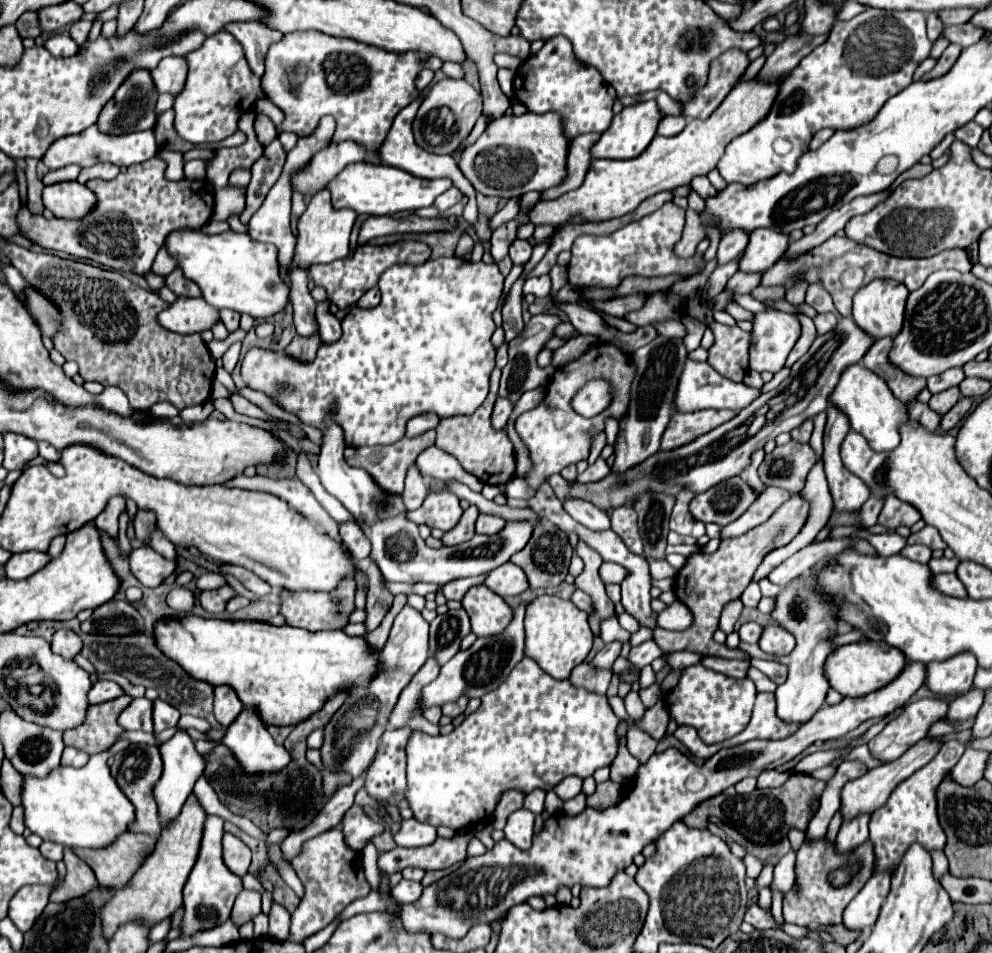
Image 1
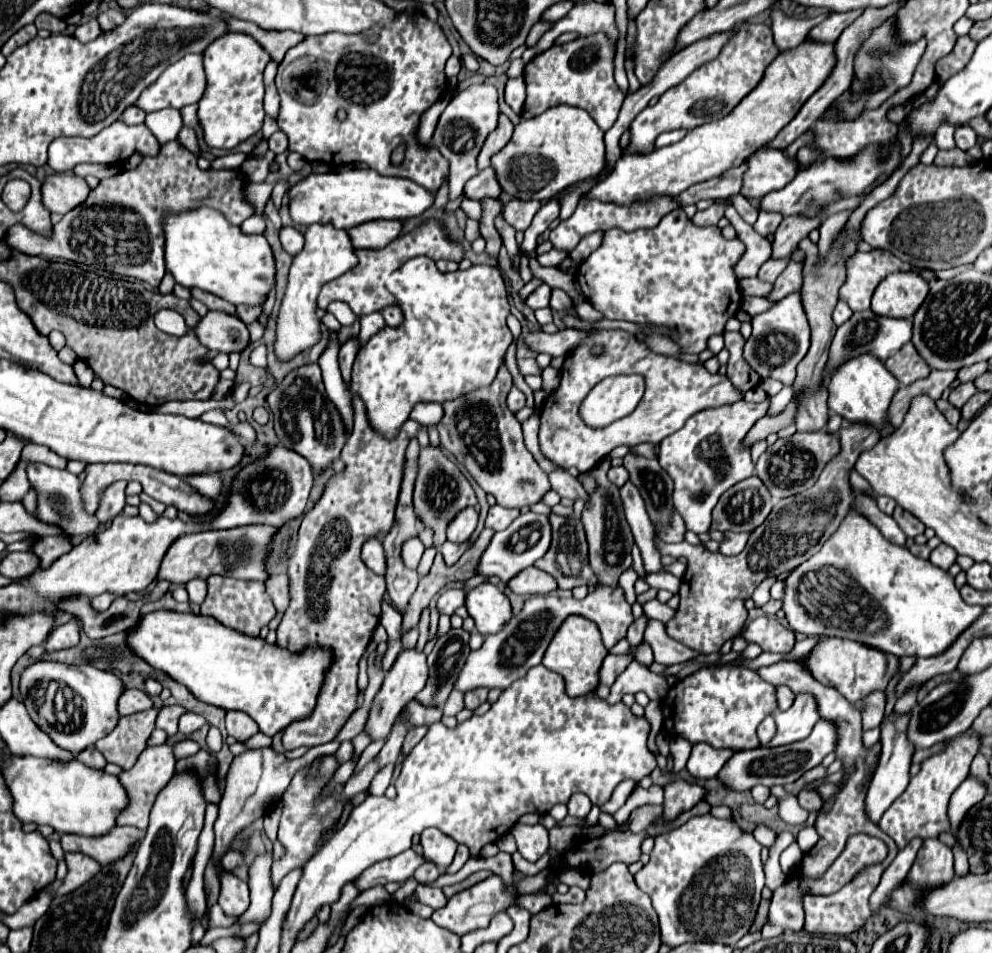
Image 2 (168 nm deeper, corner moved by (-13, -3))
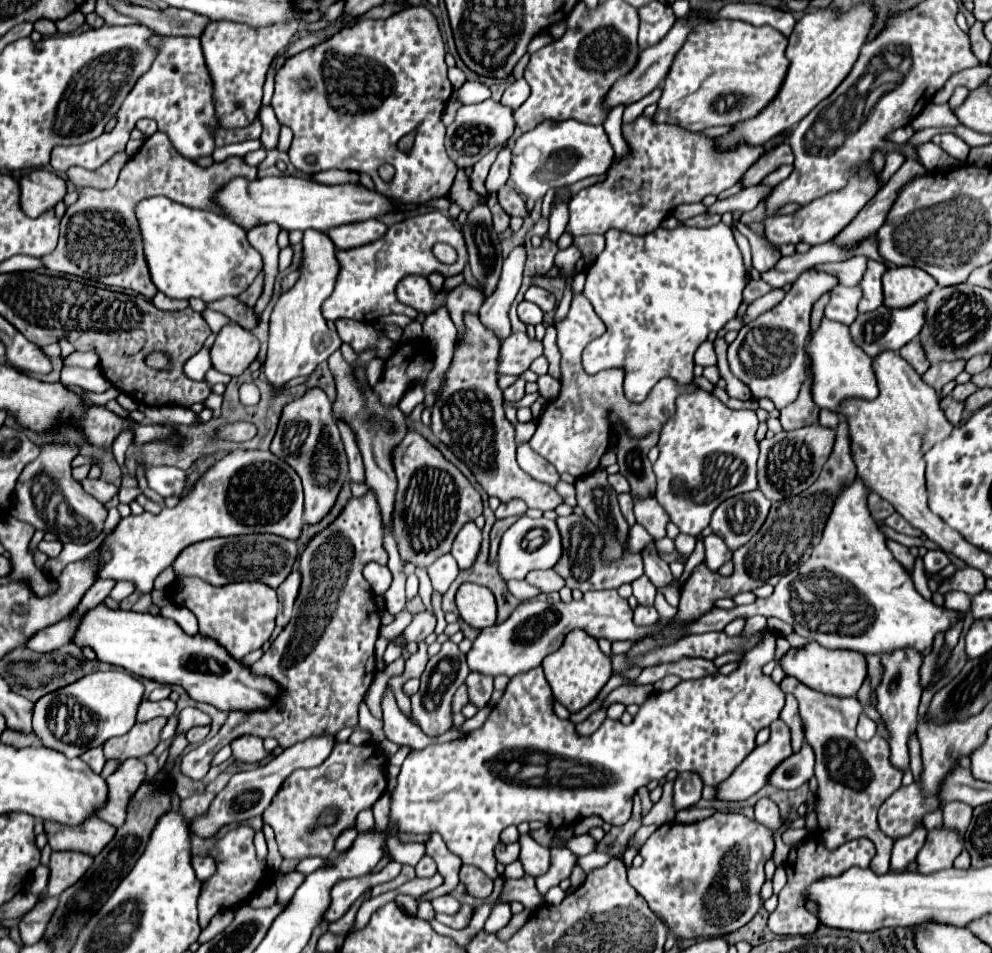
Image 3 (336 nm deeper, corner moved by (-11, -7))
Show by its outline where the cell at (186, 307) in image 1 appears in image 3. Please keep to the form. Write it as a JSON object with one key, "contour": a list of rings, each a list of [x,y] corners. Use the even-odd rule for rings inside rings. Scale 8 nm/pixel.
{"contour":[[[235,322],[223,326],[211,346],[213,368],[229,376],[243,374],[249,364],[257,358],[259,340],[245,328]]]}

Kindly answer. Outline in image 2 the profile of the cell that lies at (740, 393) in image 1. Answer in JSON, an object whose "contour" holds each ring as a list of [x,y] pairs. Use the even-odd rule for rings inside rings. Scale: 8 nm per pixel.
{"contour":[[[575,312],[563,314],[561,320],[567,328],[585,332],[585,338],[573,352],[565,356],[565,362],[561,366],[561,384],[553,394],[547,396],[541,408],[539,448],[547,458],[553,458],[559,466],[565,466],[565,470],[577,468],[581,474],[591,472],[599,460],[603,460],[613,448],[621,444],[629,448],[641,442],[659,444],[665,436],[677,432],[693,414],[705,408],[733,404],[743,398],[743,394],[733,388],[727,376],[709,374],[703,364],[693,366],[675,356],[655,354],[643,340],[625,330],[595,328],[593,322],[579,318]],[[593,346],[603,346],[605,354],[593,356]],[[609,374],[643,374],[647,384],[645,394],[629,416],[619,418],[603,428],[591,428],[579,416],[579,406],[589,390],[603,378],[609,378]]]}

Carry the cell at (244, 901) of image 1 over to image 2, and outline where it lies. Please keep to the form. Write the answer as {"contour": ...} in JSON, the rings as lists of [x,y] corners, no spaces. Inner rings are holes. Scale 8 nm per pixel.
{"contour":[[[333,754],[323,756],[319,760],[317,772],[311,772],[311,766],[313,764],[307,764],[305,768],[301,768],[301,772],[297,772],[297,776],[293,776],[289,790],[285,790],[285,796],[281,798],[283,814],[279,822],[279,842],[285,852],[277,862],[273,862],[273,884],[275,886],[287,872],[291,872],[293,868],[305,866],[313,858],[315,854],[313,848],[317,848],[317,840],[321,840],[321,836],[325,836],[325,832],[329,832],[329,828],[337,824],[347,804],[347,798],[343,798],[343,786],[337,786],[327,796],[323,796],[323,788],[333,780],[337,768],[341,766],[337,758]]]}

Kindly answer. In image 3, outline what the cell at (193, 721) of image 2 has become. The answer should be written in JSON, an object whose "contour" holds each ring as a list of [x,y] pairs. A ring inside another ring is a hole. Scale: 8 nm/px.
{"contour":[[[193,726],[191,730],[185,732],[185,738],[187,738],[187,742],[195,742],[195,744],[199,744],[199,742],[205,740],[207,734],[209,734],[209,726]]]}

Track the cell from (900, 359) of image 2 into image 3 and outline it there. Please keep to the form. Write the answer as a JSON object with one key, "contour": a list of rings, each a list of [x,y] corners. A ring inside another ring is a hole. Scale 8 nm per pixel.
{"contour":[[[911,340],[911,344],[905,344],[901,350],[899,350],[899,356],[903,360],[907,360],[917,374],[923,374],[927,372],[927,368],[931,366],[929,360],[923,356],[923,348],[919,348],[919,342],[917,340]]]}

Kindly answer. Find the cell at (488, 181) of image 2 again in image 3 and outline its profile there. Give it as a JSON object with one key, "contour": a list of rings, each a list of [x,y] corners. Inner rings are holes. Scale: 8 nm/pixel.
{"contour":[[[507,146],[503,152],[499,152],[499,158],[493,162],[493,166],[489,170],[489,176],[485,180],[487,192],[499,192],[499,188],[507,182],[509,164],[511,164],[511,152],[509,152],[509,146]]]}

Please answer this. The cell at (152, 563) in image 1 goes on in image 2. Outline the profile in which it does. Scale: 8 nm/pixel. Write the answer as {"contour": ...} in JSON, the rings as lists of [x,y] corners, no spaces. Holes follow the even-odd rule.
{"contour":[[[239,526],[231,530],[209,530],[181,536],[165,554],[159,578],[169,580],[173,584],[185,584],[193,578],[207,578],[211,574],[241,578],[241,580],[267,580],[269,574],[265,570],[265,558],[271,552],[271,540],[279,532],[273,526]]]}

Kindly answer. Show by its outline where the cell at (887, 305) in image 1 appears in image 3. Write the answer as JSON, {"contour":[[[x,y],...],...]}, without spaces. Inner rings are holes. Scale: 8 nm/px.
{"contour":[[[889,268],[883,274],[883,306],[909,308],[935,286],[937,282],[919,268]]]}

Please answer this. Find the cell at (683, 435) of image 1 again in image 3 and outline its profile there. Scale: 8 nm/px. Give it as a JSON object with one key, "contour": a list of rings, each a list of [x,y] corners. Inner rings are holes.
{"contour":[[[699,390],[695,396],[681,396],[677,400],[677,412],[659,434],[659,458],[653,464],[653,472],[657,476],[657,492],[655,498],[667,510],[673,524],[679,526],[683,534],[699,536],[703,528],[709,526],[711,512],[727,498],[751,492],[757,488],[757,458],[759,458],[759,442],[755,440],[759,420],[753,410],[731,410],[713,394]]]}

